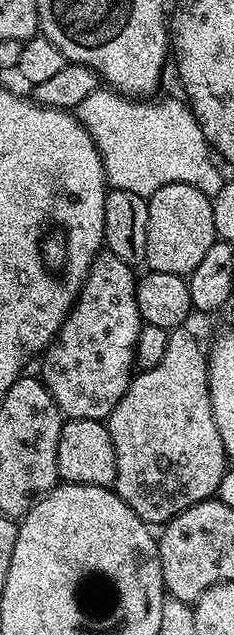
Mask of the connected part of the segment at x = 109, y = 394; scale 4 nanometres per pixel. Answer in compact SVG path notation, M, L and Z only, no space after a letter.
M97 253L72 310L42 354L38 376L65 418L104 421L128 390L142 324L136 298L138 277L132 273L133 266L118 255Z

